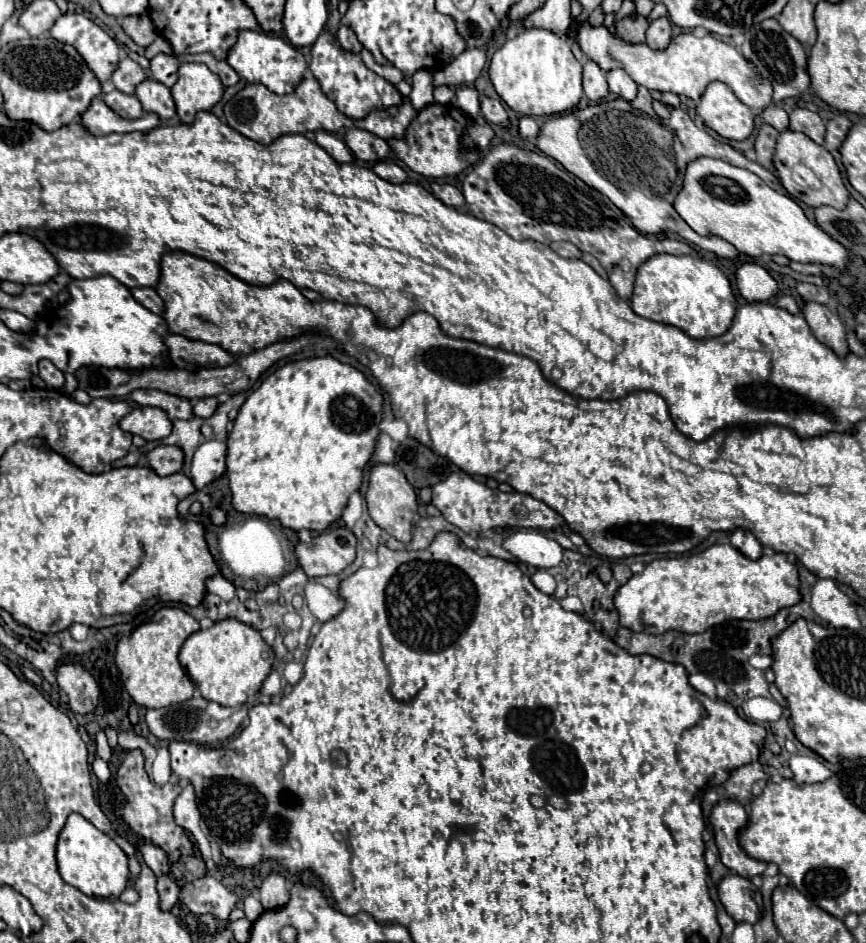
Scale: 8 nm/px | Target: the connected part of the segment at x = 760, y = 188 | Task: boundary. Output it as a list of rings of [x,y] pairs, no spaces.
[[[696,158],[686,166],[684,186],[672,204],[680,218],[700,236],[718,236],[748,256],[784,254],[796,262],[816,262],[836,268],[848,266],[842,244],[812,224],[804,210],[786,194],[766,186],[756,174],[714,158]]]

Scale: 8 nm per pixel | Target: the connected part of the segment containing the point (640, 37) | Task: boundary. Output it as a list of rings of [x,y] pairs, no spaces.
[[[642,14],[636,16],[626,16],[622,18],[622,26],[616,28],[616,32],[620,34],[620,38],[624,38],[626,42],[644,42],[644,32],[646,32],[648,20]]]

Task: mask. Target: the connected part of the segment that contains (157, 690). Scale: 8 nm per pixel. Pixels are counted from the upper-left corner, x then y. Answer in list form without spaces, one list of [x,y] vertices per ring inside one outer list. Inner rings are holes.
[[[160,608],[152,620],[119,640],[116,647],[116,666],[120,670],[124,688],[136,704],[146,708],[166,708],[172,704],[182,704],[194,696],[196,686],[182,668],[178,652],[184,640],[196,630],[200,630],[198,620],[182,608]]]

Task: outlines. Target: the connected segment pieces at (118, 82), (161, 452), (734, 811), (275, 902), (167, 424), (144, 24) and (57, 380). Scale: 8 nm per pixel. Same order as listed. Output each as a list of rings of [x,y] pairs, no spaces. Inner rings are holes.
[[[124,58],[118,66],[118,70],[112,74],[112,82],[114,82],[116,90],[120,90],[124,94],[134,94],[136,86],[144,80],[148,80],[148,74],[140,68],[140,64],[136,64],[130,58]]]
[[[158,446],[146,454],[150,460],[150,468],[160,476],[176,474],[184,468],[184,452],[178,446]]]
[[[732,800],[718,802],[712,810],[710,822],[714,826],[714,838],[722,864],[744,878],[754,878],[766,872],[768,864],[748,856],[740,846],[740,830],[746,828],[748,816],[744,806]]]
[[[272,872],[270,876],[266,876],[262,880],[260,902],[262,902],[264,910],[272,910],[272,908],[284,906],[288,902],[288,886],[286,886],[284,876],[280,876],[278,872]]]
[[[134,408],[120,420],[120,428],[144,440],[162,440],[172,432],[172,420],[160,408]]]
[[[140,14],[140,16],[128,16],[122,18],[122,30],[138,44],[138,46],[150,46],[154,42],[154,38],[158,36],[152,20],[148,14]]]
[[[50,360],[40,362],[40,378],[46,382],[48,388],[62,388],[64,384],[64,374]]]

